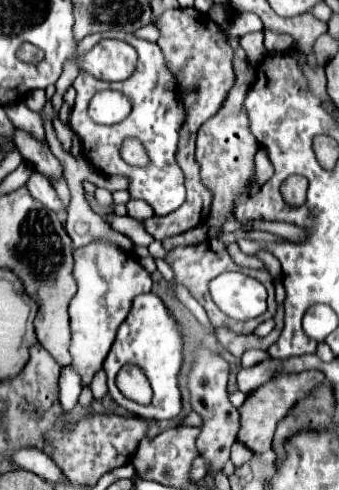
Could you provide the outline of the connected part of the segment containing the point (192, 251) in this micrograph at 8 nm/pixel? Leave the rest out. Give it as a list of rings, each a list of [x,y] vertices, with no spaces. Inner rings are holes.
[[[203,242],[203,244],[195,244],[195,245],[185,245],[178,246],[172,250],[170,250],[167,254],[165,261],[168,264],[171,264],[171,268],[173,268],[173,272],[175,272],[175,276],[177,276],[177,280],[183,284],[183,286],[187,286],[189,288],[189,292],[195,296],[195,300],[205,308],[205,312],[207,312],[207,316],[209,316],[209,320],[211,320],[211,324],[217,328],[217,326],[227,326],[229,330],[233,330],[233,332],[237,332],[237,334],[251,334],[261,322],[265,322],[265,320],[269,320],[269,318],[273,318],[275,316],[275,292],[273,292],[273,278],[265,272],[265,270],[245,270],[249,276],[253,276],[253,278],[257,278],[265,288],[267,288],[267,292],[269,292],[269,300],[267,300],[267,312],[265,314],[261,314],[259,318],[253,318],[253,320],[247,320],[247,322],[231,322],[229,318],[225,318],[221,312],[219,312],[219,308],[211,302],[211,294],[209,294],[209,282],[215,278],[215,276],[219,276],[219,274],[223,274],[223,272],[229,272],[229,270],[241,270],[231,258],[229,258],[229,254],[227,254],[227,250],[225,250],[225,244],[221,244],[221,242]]]

